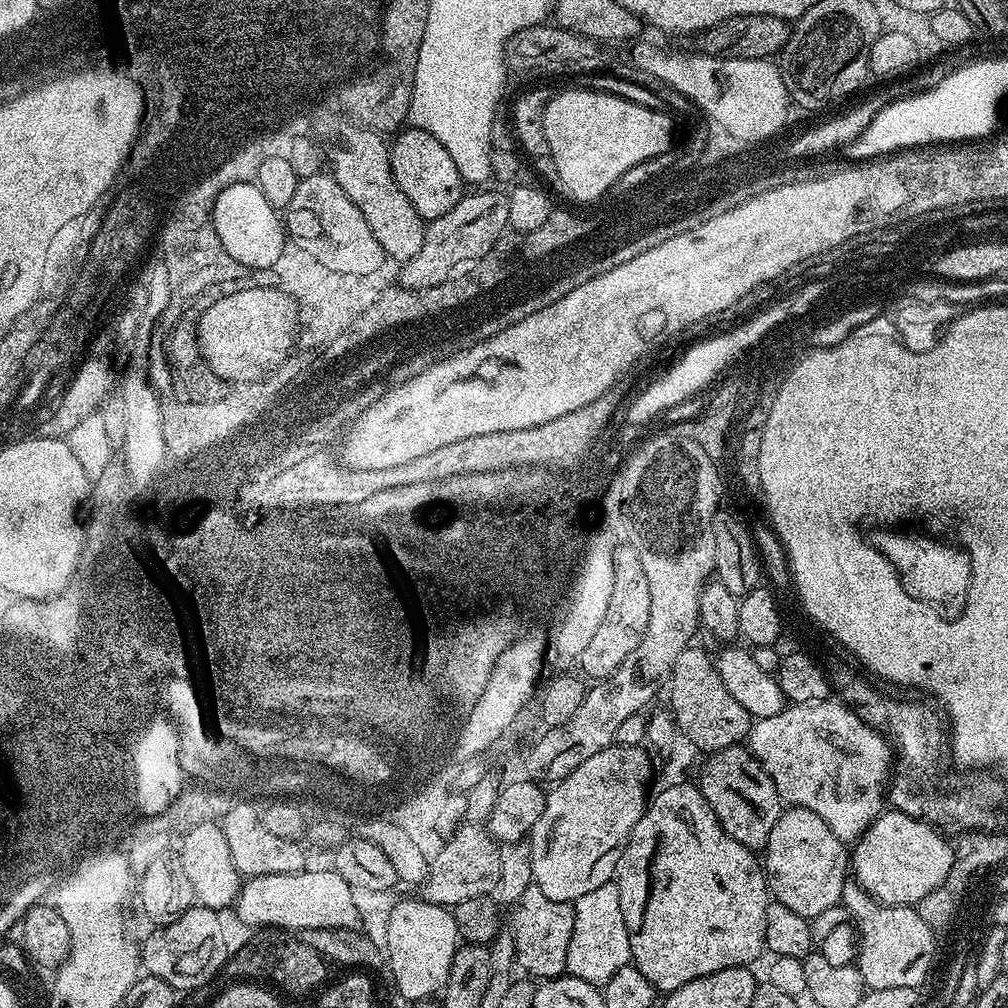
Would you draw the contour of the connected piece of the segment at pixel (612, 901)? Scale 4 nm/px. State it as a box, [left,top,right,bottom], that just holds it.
[565,881,631,987]

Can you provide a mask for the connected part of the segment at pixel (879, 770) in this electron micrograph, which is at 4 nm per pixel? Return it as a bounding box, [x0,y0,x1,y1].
[746,698,894,842]

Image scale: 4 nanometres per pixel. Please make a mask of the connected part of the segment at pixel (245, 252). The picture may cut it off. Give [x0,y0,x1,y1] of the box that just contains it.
[212,180,286,270]

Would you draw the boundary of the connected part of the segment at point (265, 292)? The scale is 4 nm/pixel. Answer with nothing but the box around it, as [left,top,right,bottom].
[197,287,292,386]

